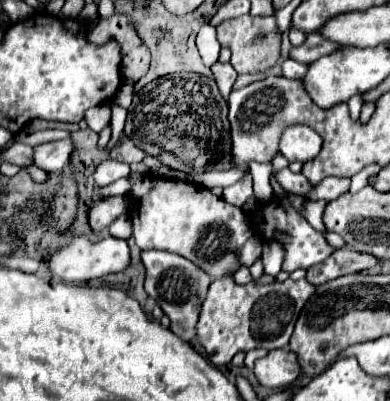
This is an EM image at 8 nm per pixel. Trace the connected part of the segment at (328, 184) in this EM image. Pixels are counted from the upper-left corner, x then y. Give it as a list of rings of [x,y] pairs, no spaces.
[[[324,178],[320,184],[316,184],[308,194],[304,194],[306,200],[334,200],[338,194],[344,194],[350,188],[348,178]]]

